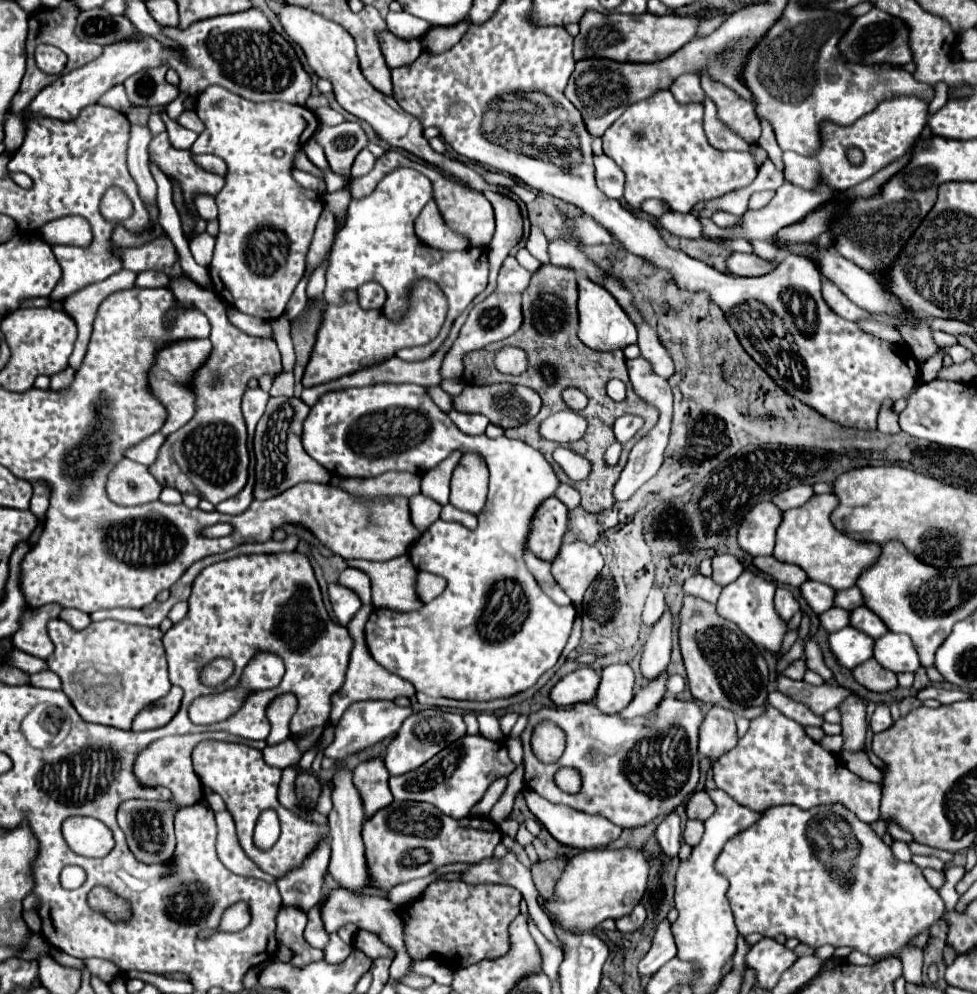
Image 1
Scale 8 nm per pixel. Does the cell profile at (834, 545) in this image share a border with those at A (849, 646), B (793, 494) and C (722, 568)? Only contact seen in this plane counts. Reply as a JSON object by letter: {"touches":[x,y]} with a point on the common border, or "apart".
{"A":"apart","B":{"touches":[799,505]},"C":"apart"}

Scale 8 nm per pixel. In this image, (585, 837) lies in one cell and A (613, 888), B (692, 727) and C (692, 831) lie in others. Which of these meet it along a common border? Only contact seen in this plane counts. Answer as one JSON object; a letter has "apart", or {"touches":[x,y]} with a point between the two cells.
{"A":{"touches":[593,848]},"B":{"touches":[574,808]},"C":"apart"}

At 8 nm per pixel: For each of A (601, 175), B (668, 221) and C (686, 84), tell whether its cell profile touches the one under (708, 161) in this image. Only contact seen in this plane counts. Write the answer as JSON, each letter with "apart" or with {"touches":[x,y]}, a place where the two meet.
{"A":{"touches":[619,168]},"B":{"touches":[680,212]},"C":{"touches":[682,102]}}

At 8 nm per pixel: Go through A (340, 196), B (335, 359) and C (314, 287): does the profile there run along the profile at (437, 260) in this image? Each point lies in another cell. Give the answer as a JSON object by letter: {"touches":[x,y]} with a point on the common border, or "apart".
{"A":{"touches":[348,205]},"B":{"touches":[409,306]},"C":{"touches":[325,281]}}

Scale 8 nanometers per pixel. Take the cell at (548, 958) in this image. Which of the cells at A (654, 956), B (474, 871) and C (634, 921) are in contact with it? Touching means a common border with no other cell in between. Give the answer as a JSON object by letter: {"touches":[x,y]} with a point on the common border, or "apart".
{"A":"apart","B":{"touches":[537,927]},"C":"apart"}

